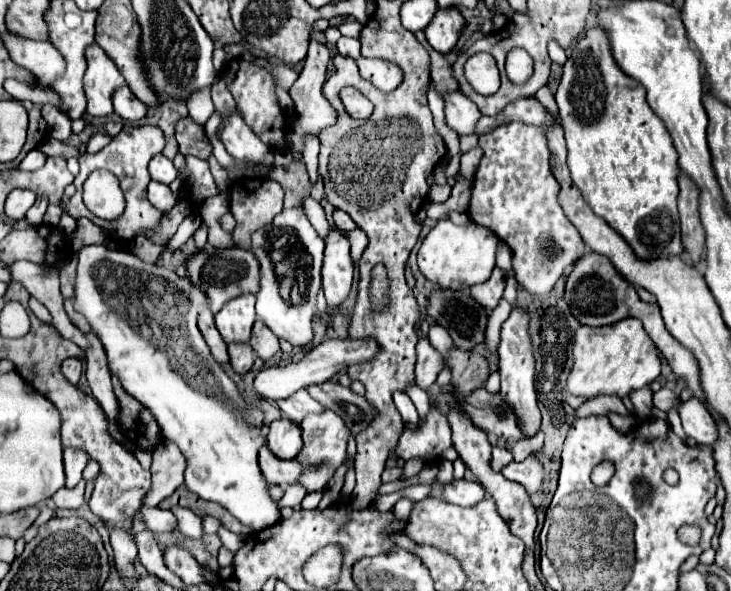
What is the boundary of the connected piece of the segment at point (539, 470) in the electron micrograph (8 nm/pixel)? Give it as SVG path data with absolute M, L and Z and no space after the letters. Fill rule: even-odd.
M529 455L527 459L523 459L519 463L517 461L511 461L501 473L505 475L505 478L521 483L527 489L529 495L533 495L535 491L539 491L539 487L545 481L545 467L533 455Z

